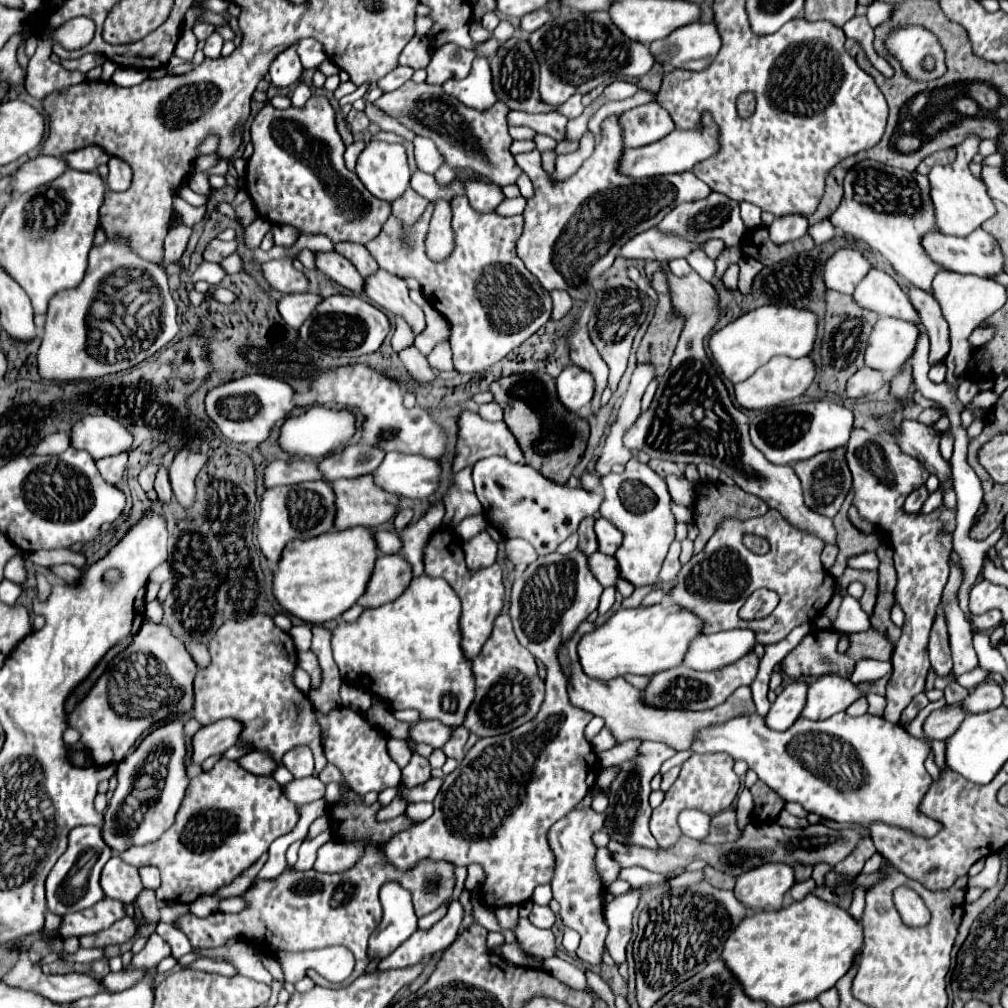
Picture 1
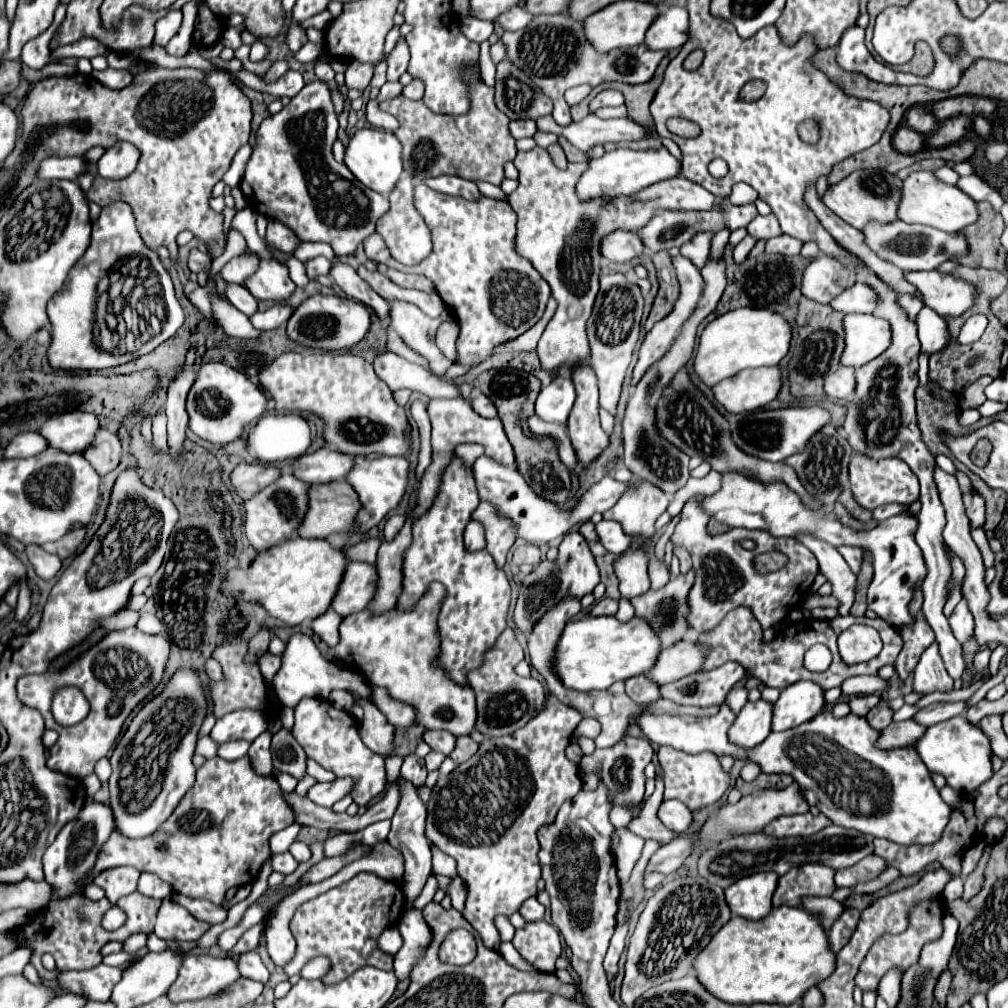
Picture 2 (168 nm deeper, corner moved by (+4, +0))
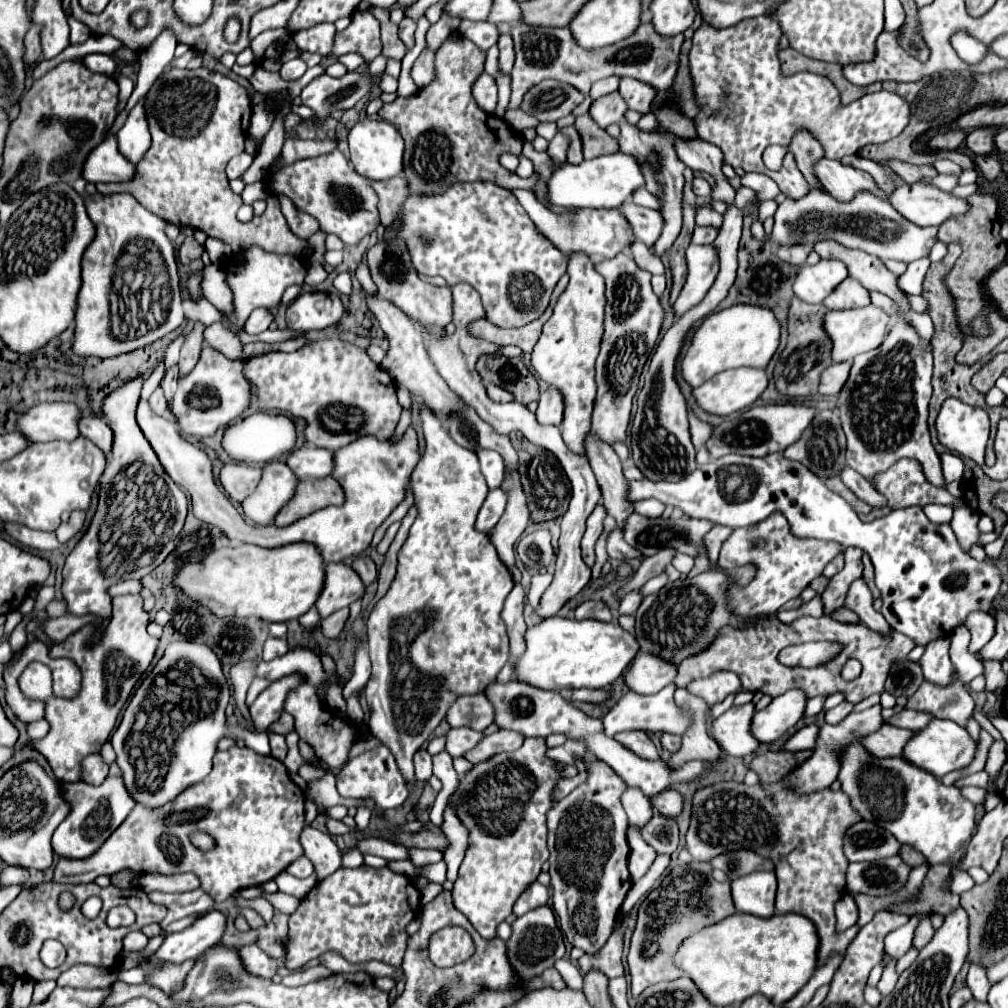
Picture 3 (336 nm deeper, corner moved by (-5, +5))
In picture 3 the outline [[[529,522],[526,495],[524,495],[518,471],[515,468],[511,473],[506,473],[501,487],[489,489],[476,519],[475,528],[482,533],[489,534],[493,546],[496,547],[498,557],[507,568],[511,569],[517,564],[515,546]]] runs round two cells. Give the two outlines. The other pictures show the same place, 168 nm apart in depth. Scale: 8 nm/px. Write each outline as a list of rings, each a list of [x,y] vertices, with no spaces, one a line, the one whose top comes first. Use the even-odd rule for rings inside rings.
[[[516,468],[511,473],[506,473],[501,487],[507,494],[507,506],[489,537],[502,563],[511,569],[517,564],[515,546],[529,525],[530,516]]]
[[[502,487],[489,489],[486,500],[482,503],[475,528],[482,533],[489,534],[496,523],[503,517],[507,506],[507,494]]]

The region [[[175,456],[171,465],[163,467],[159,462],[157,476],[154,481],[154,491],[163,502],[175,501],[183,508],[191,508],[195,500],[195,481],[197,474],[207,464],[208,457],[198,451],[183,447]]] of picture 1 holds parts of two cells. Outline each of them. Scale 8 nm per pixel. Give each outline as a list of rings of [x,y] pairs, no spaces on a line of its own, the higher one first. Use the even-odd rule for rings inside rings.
[[[183,447],[175,456],[171,465],[168,463],[168,476],[175,503],[183,508],[191,508],[195,500],[195,481],[197,474],[207,464],[208,457],[198,451]]]
[[[159,462],[157,476],[154,481],[154,491],[158,495],[158,499],[163,502],[170,502],[173,501],[173,494],[170,485],[170,480],[168,476],[168,467],[165,465],[163,467],[162,463]]]

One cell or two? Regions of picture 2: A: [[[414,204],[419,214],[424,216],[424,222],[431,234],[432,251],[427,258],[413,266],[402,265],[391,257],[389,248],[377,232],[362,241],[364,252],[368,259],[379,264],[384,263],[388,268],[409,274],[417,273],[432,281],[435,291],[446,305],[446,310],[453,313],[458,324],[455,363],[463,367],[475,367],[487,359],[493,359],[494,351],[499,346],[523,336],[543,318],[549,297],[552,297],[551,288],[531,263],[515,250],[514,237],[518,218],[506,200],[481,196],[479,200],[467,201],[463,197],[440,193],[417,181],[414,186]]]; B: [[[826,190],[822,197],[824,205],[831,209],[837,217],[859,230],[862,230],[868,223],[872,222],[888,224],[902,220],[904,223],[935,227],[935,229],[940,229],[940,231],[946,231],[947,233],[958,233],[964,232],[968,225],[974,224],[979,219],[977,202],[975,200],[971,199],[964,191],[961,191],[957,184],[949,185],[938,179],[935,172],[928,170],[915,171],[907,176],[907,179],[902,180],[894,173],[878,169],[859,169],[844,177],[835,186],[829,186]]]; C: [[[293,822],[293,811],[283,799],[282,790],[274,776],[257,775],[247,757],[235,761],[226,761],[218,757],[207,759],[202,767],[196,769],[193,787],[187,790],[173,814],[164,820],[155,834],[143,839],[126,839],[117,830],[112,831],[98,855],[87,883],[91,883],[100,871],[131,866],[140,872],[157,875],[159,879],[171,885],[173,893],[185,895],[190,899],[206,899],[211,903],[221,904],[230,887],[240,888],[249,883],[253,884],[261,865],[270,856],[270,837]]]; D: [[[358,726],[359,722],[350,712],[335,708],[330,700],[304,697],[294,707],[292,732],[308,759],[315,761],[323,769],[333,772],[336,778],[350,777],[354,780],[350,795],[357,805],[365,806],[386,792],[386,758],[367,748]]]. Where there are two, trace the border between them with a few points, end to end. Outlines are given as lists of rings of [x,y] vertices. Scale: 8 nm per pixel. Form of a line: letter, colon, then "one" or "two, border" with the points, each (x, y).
A: one
B: two, border (904, 180), (897, 208), (899, 219)
C: one
D: one

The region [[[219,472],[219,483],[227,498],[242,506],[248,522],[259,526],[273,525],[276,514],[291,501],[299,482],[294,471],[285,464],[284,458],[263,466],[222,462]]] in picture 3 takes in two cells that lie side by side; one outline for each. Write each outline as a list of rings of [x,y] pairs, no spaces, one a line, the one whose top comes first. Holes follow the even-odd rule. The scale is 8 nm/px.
[[[284,458],[263,465],[260,482],[240,504],[248,522],[259,526],[273,525],[276,514],[294,496],[298,482]]]
[[[222,462],[219,471],[219,483],[227,498],[235,504],[241,504],[260,482],[261,465]]]

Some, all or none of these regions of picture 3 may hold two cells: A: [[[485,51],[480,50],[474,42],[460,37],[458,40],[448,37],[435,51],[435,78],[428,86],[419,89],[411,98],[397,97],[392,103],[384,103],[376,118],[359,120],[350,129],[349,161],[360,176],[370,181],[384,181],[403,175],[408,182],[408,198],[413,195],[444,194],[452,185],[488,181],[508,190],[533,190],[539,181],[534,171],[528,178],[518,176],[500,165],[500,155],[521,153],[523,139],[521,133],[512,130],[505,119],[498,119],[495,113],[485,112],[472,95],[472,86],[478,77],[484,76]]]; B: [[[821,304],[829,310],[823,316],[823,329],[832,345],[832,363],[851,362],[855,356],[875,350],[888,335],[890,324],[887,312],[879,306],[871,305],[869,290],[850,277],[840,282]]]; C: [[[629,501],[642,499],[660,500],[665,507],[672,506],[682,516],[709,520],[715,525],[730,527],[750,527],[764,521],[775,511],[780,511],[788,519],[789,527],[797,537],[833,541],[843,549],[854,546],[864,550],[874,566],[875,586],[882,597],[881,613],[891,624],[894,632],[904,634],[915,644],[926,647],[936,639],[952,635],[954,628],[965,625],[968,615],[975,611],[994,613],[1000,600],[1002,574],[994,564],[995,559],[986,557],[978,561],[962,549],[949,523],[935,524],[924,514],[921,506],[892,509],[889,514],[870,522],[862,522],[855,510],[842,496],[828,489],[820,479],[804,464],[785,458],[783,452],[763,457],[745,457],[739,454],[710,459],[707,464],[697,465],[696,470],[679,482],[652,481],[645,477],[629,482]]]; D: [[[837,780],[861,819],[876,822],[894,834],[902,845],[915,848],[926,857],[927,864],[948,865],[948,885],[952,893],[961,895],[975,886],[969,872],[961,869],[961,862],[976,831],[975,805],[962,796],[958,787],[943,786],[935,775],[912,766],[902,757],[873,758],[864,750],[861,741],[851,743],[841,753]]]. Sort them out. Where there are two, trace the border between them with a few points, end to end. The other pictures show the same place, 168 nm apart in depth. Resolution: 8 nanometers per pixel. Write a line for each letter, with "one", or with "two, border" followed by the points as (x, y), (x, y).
A: two, border (376, 118), (385, 119), (391, 123), (403, 140), (401, 169), (403, 174)
B: two, border (870, 305), (848, 309), (831, 309), (829, 311)
C: one
D: one

